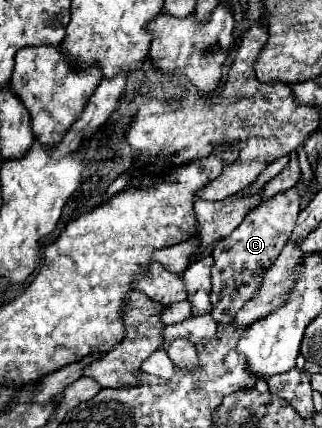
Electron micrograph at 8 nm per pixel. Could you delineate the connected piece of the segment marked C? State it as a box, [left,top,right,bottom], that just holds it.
[212,188,302,324]

